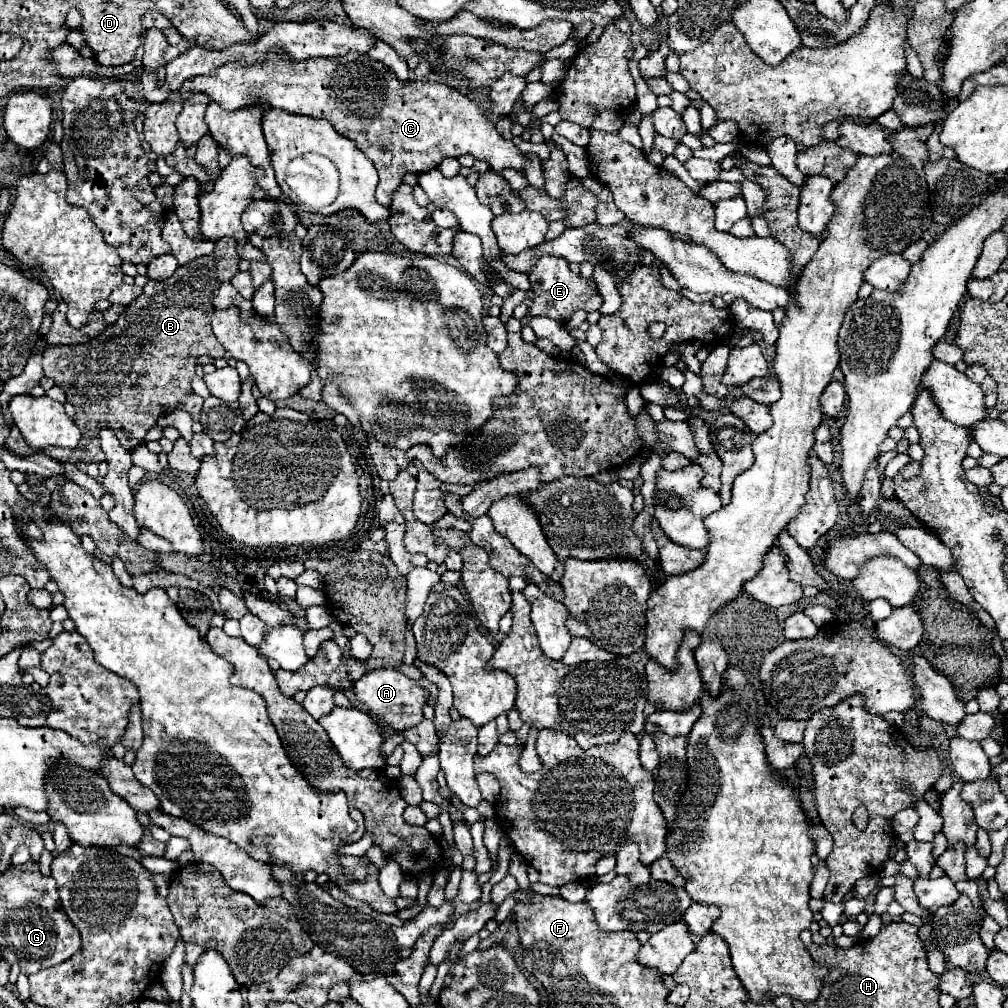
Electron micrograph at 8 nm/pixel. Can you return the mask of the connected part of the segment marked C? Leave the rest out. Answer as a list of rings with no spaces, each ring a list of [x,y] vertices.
[[[272,53],[270,59],[266,59],[260,65],[242,67],[240,63],[228,63],[220,67],[220,71],[212,77],[188,79],[183,83],[180,92],[184,101],[193,93],[206,93],[226,111],[236,111],[266,101],[270,107],[284,109],[292,115],[306,115],[306,117],[330,121],[340,135],[352,139],[352,143],[356,143],[356,147],[374,163],[380,175],[380,183],[376,189],[376,199],[380,205],[390,205],[392,193],[402,183],[404,173],[430,171],[438,167],[438,163],[444,157],[460,157],[470,153],[474,159],[488,161],[494,171],[502,171],[506,167],[524,171],[524,163],[526,163],[526,157],[516,149],[516,145],[512,141],[506,141],[496,131],[494,123],[466,95],[448,87],[446,83],[436,83],[436,81],[402,83],[396,79],[396,75],[392,75],[392,71],[388,71],[388,67],[384,67],[380,61],[370,59],[368,55],[348,53],[338,59],[294,61],[288,59],[284,53]]]

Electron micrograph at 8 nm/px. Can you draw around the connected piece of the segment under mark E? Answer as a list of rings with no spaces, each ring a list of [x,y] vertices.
[[[542,255],[538,263],[534,263],[532,271],[528,273],[530,285],[532,285],[532,305],[528,307],[526,315],[520,319],[522,325],[528,325],[532,317],[544,315],[550,319],[556,319],[560,323],[566,323],[578,309],[582,311],[598,311],[602,305],[602,295],[584,279],[582,275],[576,275],[570,271],[566,259],[556,259],[552,255]]]

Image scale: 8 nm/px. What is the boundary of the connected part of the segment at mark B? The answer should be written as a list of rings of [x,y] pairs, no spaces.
[[[218,239],[212,255],[178,267],[178,273],[164,281],[148,281],[118,323],[104,329],[96,339],[84,345],[46,347],[44,373],[64,389],[76,409],[74,423],[82,431],[80,443],[72,449],[72,463],[105,460],[98,433],[106,427],[116,433],[122,447],[134,449],[162,413],[182,409],[198,421],[204,399],[192,391],[190,379],[196,375],[198,357],[224,357],[226,353],[210,325],[212,295],[216,295],[220,283],[232,279],[238,271],[238,261],[236,241]]]

